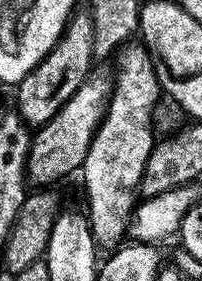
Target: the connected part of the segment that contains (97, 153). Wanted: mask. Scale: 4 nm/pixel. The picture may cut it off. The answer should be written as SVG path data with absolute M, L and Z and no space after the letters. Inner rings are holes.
M132 41L121 46L115 61L112 96L108 99L108 108L104 110L104 119L96 130L94 141L90 141L90 149L82 168L84 195L88 198L88 224L97 248L100 249L116 249L125 242L132 213L138 202L140 178L144 175L154 146L152 110L156 107L156 101L162 97L156 70L152 68L152 59L148 50L139 42Z

